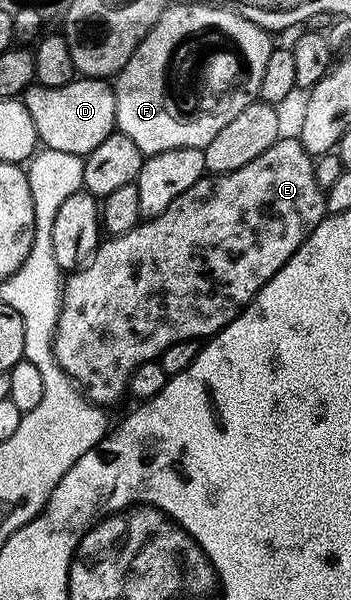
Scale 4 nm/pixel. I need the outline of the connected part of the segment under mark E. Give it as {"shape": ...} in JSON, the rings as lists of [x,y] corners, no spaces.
{"shape":[[[283,135],[275,144],[268,146],[268,150],[260,154],[260,158],[248,162],[248,166],[240,166],[240,170],[203,176],[200,182],[196,182],[196,186],[184,190],[184,194],[180,194],[180,198],[176,198],[172,206],[168,206],[168,210],[164,210],[159,216],[143,219],[126,233],[103,239],[85,265],[71,271],[65,277],[62,285],[62,309],[59,311],[53,340],[54,356],[58,367],[81,389],[91,404],[111,406],[110,404],[116,403],[125,394],[130,375],[141,364],[156,359],[161,352],[168,351],[173,344],[182,344],[185,340],[199,339],[198,341],[201,341],[203,338],[215,336],[227,324],[234,323],[242,309],[253,301],[254,295],[289,262],[295,250],[305,240],[310,239],[316,226],[321,220],[326,219],[327,215],[324,189],[318,184],[315,157],[310,156],[301,141],[293,135],[292,137]]]}

